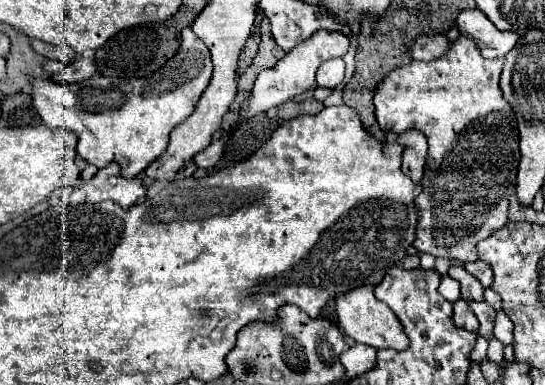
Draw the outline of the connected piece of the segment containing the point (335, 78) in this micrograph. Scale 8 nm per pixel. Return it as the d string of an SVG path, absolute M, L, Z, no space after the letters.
M329 59L321 63L321 67L317 69L317 85L333 89L343 81L343 75L345 75L343 59Z

